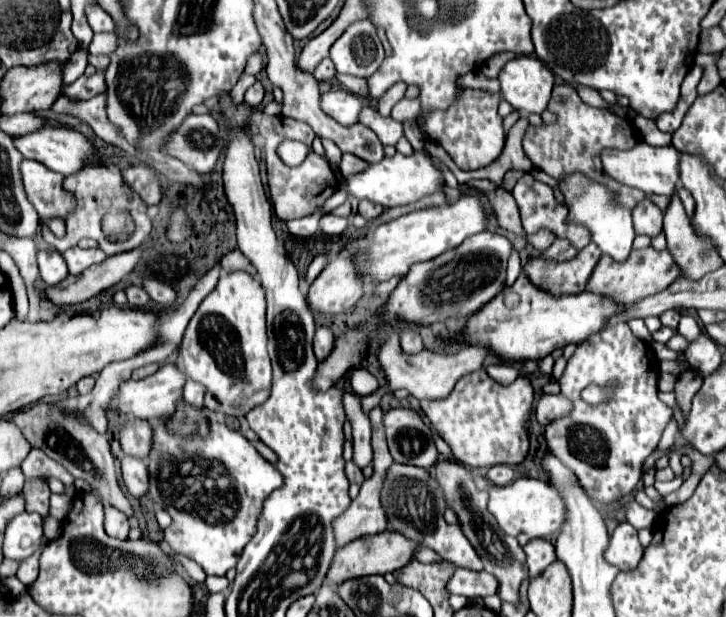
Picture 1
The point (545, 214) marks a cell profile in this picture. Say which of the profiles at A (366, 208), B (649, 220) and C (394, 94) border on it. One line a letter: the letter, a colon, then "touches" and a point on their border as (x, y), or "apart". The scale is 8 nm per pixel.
A: apart
B: apart
C: apart

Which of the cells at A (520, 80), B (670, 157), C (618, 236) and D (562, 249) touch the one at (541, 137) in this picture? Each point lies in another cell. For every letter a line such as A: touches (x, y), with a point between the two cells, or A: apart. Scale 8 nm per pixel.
A: touches (551, 95)
B: touches (610, 176)
C: touches (602, 186)
D: apart

